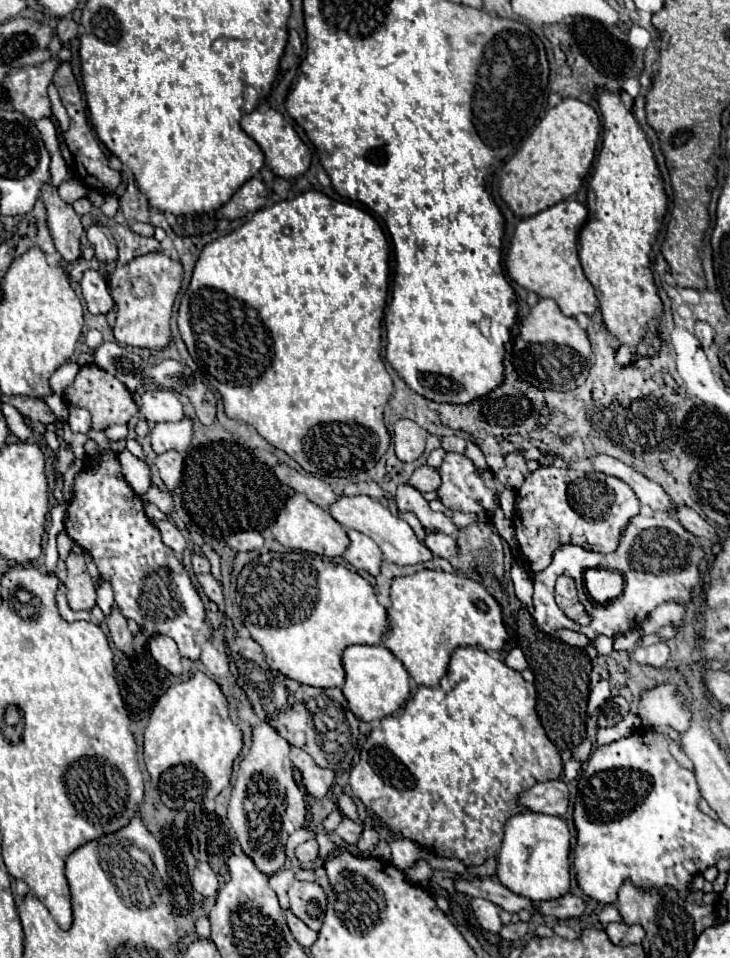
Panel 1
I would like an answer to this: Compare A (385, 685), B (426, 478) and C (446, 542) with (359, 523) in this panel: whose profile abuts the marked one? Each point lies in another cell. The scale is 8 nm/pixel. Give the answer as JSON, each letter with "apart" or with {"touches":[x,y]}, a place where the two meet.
{"A":"apart","B":"apart","C":{"touches":[427,547]}}

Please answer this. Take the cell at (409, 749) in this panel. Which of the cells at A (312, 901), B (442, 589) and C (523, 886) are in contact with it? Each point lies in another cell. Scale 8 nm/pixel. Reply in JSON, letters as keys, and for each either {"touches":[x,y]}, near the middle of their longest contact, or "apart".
{"A":"apart","B":{"touches":[449,660]},"C":{"touches":[503,830]}}

